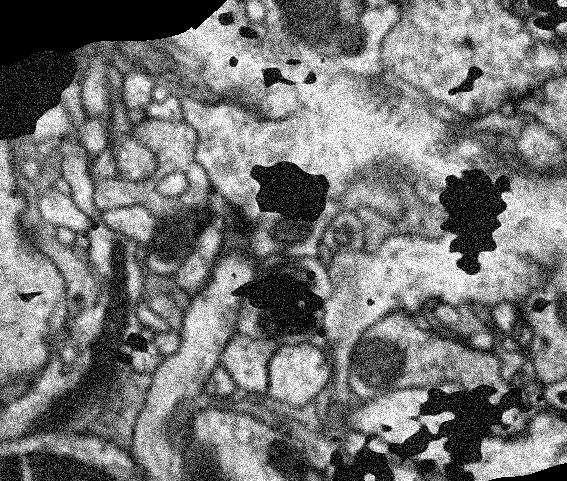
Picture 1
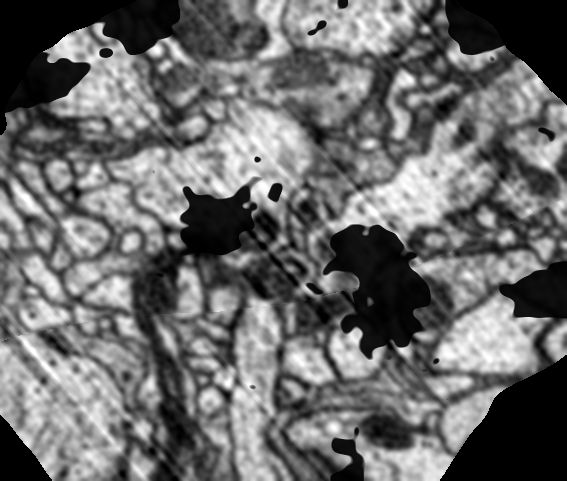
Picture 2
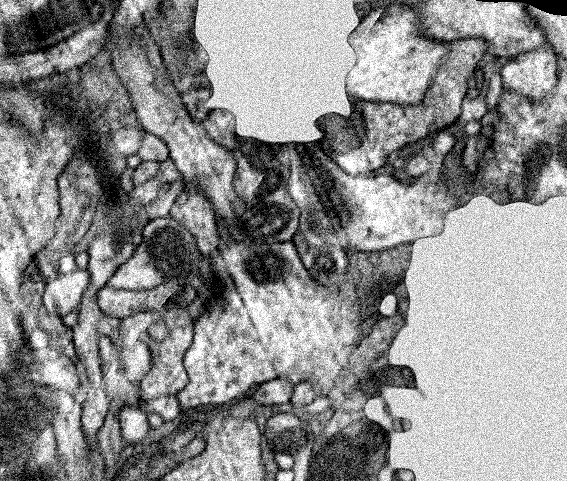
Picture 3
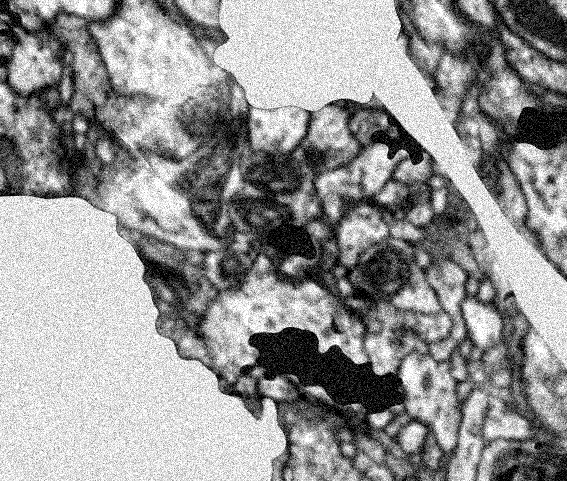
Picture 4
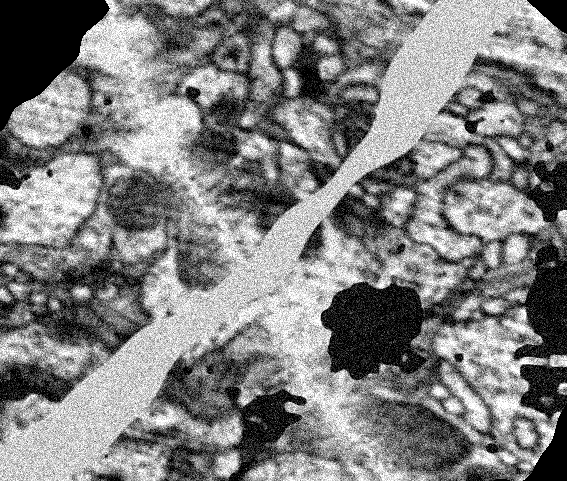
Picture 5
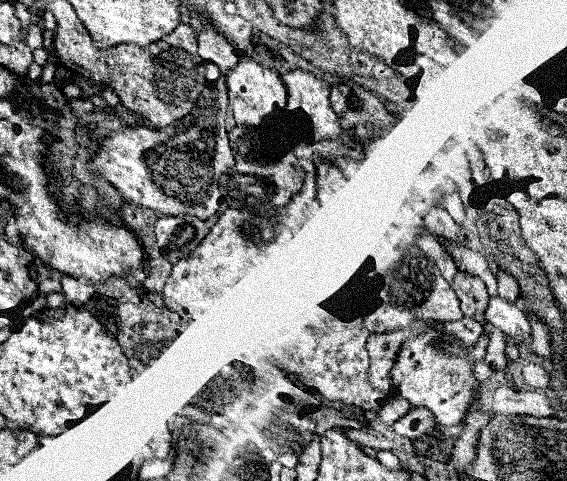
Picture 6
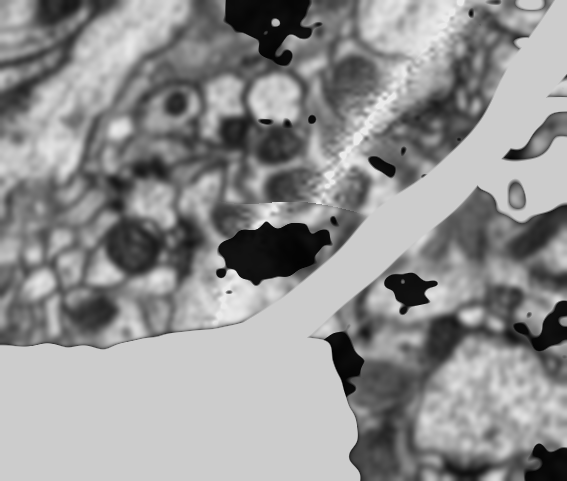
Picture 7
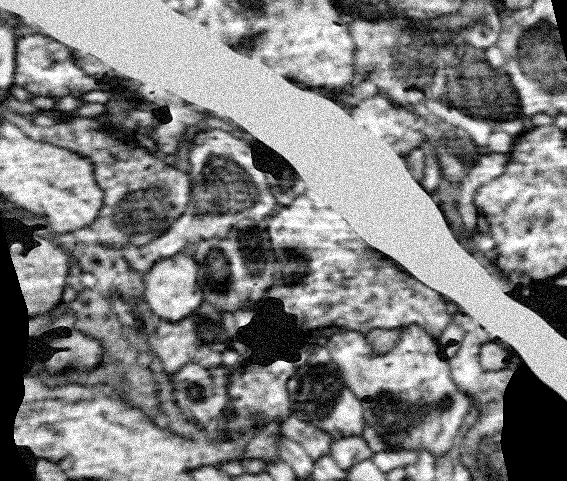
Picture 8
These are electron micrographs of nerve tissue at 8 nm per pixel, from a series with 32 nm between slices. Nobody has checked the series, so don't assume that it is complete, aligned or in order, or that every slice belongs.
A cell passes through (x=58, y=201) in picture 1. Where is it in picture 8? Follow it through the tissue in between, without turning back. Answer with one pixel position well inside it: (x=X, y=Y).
(x=366, y=477)

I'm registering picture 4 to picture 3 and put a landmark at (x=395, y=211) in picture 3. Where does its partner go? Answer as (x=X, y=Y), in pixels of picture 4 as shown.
(x=160, y=207)

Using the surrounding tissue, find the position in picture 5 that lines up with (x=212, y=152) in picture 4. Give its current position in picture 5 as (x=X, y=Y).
(x=179, y=210)

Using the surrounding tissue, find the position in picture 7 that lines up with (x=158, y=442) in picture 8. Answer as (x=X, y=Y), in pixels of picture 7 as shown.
(x=133, y=54)

